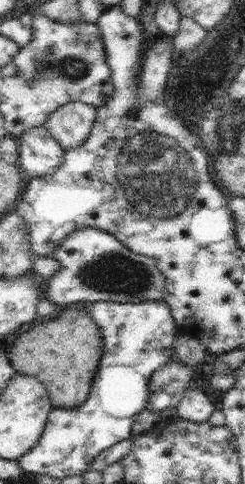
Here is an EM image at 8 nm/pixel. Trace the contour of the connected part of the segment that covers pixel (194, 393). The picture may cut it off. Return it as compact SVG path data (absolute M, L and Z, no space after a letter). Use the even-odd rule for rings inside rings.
M192 383L184 392L184 397L177 406L177 415L190 421L202 423L209 421L214 410L214 403L210 395Z

